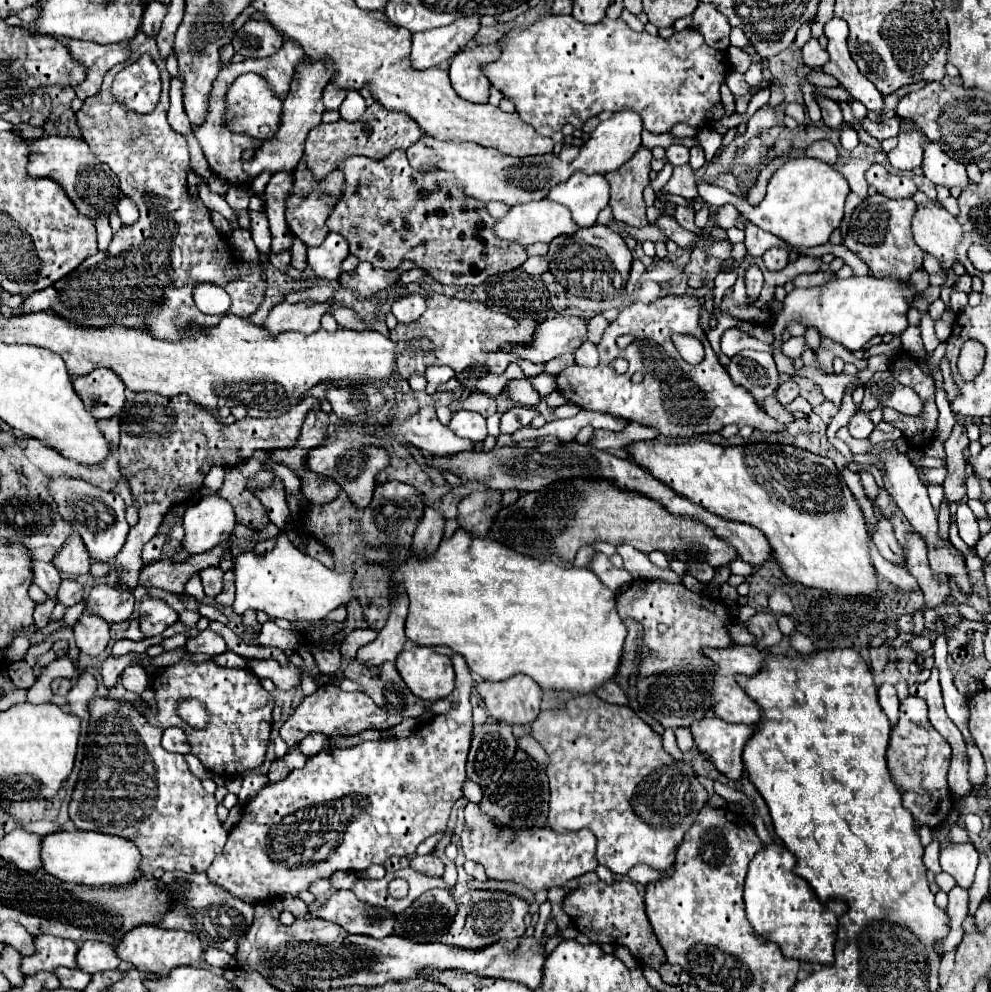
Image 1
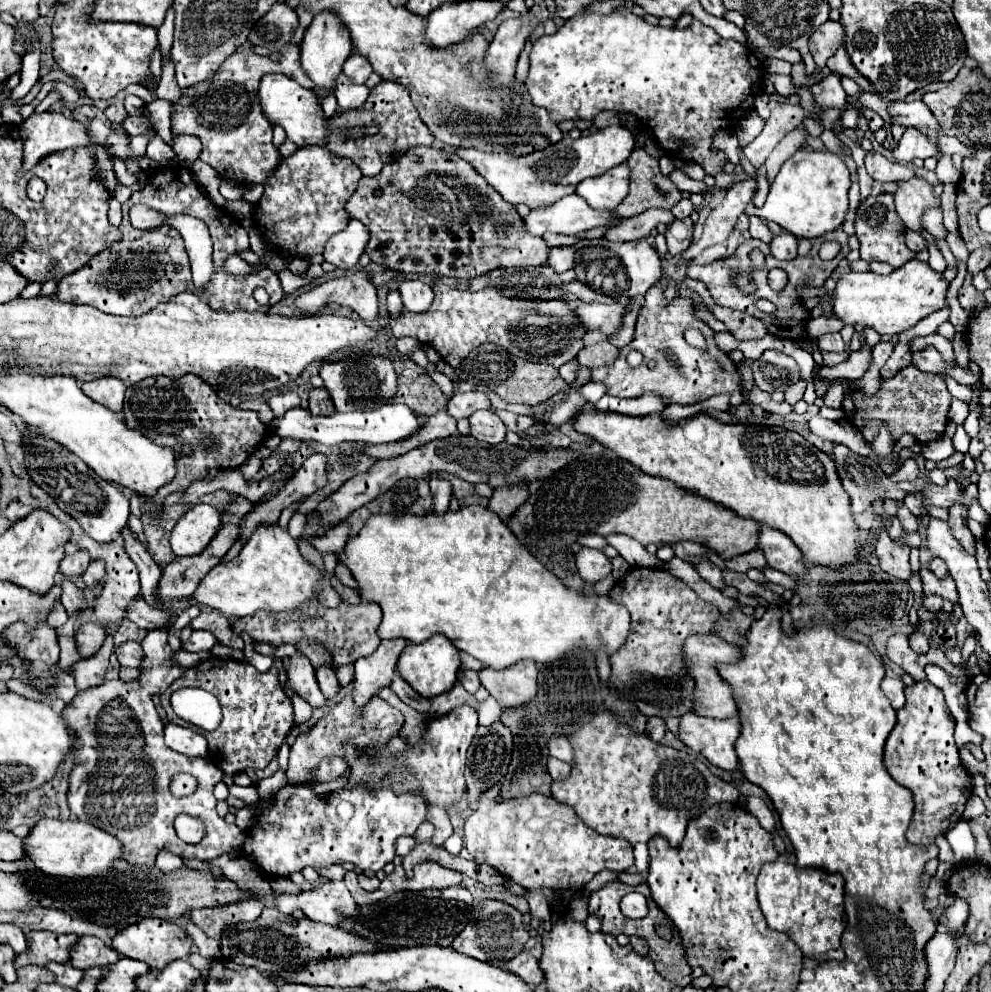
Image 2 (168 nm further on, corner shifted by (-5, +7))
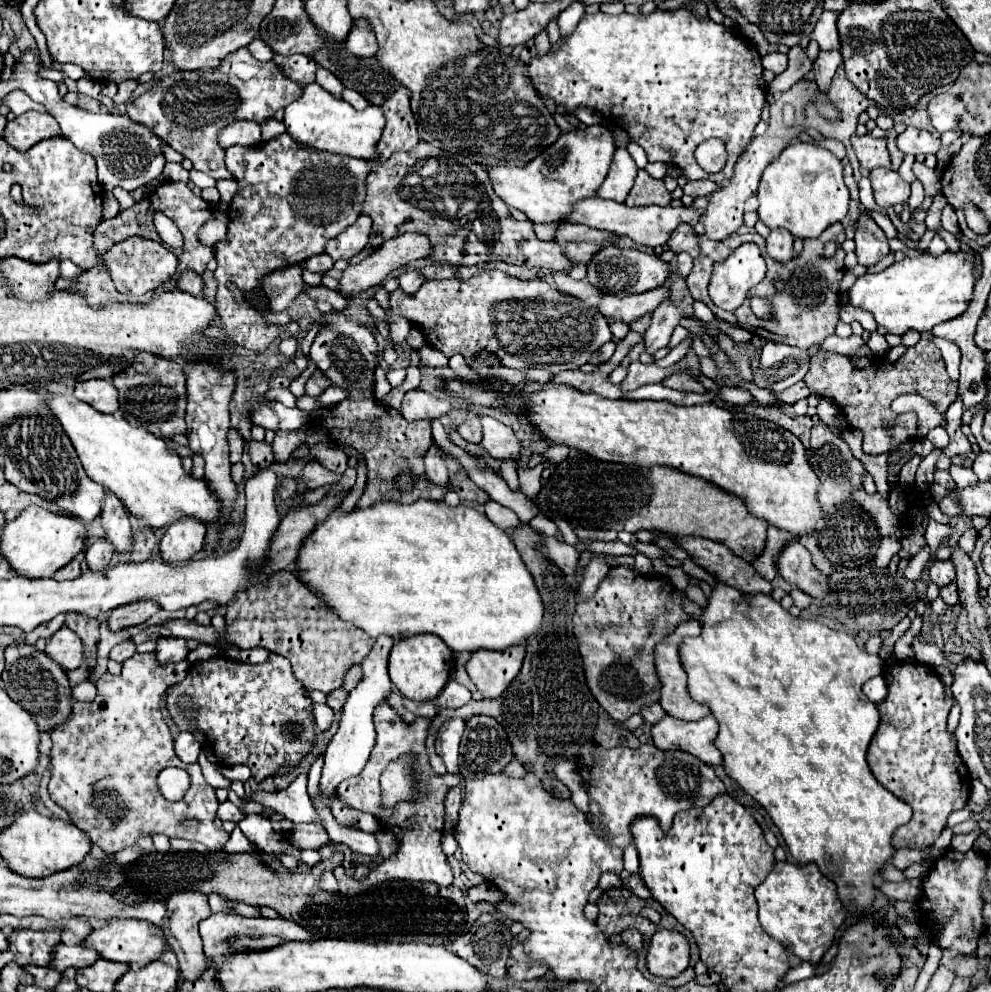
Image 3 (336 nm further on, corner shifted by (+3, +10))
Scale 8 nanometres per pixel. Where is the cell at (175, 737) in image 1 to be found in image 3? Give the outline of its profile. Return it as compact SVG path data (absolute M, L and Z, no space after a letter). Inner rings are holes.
M180 732L180 734L174 738L174 746L176 746L176 756L178 756L184 764L194 764L194 762L198 762L200 742L194 738L194 734L190 734L190 732Z

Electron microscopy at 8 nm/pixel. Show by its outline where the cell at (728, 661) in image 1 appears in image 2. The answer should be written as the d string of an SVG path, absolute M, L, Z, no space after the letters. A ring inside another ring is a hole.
M710 633L710 635L692 635L686 645L684 645L684 657L688 663L688 669L694 675L696 681L696 691L694 691L694 713L704 715L704 717L714 717L714 719L728 719L738 715L738 701L734 697L732 687L720 679L718 673L718 663L736 663L742 659L742 649L738 645L732 645L724 641L722 637Z

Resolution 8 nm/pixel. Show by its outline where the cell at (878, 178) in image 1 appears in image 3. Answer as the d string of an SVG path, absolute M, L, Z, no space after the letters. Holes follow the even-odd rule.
M870 134L852 136L852 146L854 146L854 152L856 152L862 168L866 168L866 170L872 170L878 166L890 168L890 156L888 156L884 138L872 138Z

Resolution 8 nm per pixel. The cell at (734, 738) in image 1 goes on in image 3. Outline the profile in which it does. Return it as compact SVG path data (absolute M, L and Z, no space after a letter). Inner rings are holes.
M664 716L650 730L654 746L660 750L682 750L698 756L698 760L718 766L722 764L722 754L714 746L718 734L718 722L714 716L704 716L696 722L684 722L672 716Z

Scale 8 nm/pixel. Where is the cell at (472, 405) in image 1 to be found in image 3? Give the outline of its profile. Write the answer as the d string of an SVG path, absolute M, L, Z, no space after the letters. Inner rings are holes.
M410 390L402 398L400 414L408 422L416 420L434 420L442 414L448 414L452 410L452 402L448 398L436 398L422 390Z

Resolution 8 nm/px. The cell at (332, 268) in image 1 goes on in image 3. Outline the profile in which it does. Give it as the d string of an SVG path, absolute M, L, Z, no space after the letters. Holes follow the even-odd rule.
M360 216L352 226L348 226L340 236L332 238L326 246L326 254L332 256L334 260L346 258L350 260L352 256L356 256L358 252L364 250L364 246L368 244L368 236L370 236L370 228L372 228L372 220L368 216Z

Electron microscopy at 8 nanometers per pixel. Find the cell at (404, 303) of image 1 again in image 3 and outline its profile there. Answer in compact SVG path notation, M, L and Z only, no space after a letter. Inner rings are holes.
M408 270L408 272L400 274L400 288L402 288L406 294L414 294L414 292L422 286L424 280L426 280L426 276L424 276L422 272L418 272L418 270Z

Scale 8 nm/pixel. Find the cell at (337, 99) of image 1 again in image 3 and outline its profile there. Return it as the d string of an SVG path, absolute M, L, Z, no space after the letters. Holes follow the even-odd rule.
M354 24L346 38L346 50L358 58L374 56L378 52L376 36L372 36L372 32L368 32L368 28L364 28L364 24Z

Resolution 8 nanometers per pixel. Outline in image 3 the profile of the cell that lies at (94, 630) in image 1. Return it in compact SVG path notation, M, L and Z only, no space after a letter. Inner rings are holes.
M62 626L52 638L46 640L44 652L64 670L76 670L84 664L82 640L68 626Z

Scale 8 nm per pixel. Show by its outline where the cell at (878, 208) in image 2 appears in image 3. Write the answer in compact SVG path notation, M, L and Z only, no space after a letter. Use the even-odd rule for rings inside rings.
M862 214L856 224L858 228L856 228L854 242L856 242L858 262L864 266L874 266L890 252L888 238L880 230L880 226L868 218L868 214Z

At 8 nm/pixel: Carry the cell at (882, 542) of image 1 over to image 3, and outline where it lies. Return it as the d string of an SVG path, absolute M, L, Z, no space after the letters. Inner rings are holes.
M948 584L944 588L940 588L940 598L948 604L948 606L956 606L958 604L958 590L956 590L956 584Z

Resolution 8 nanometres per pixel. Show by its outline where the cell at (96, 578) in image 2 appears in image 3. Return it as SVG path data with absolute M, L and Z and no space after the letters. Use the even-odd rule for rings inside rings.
M104 538L94 540L92 546L86 548L86 560L88 560L90 570L94 570L94 572L104 570L114 552L116 552L116 548L112 548L112 544L108 544L108 540L104 540Z

